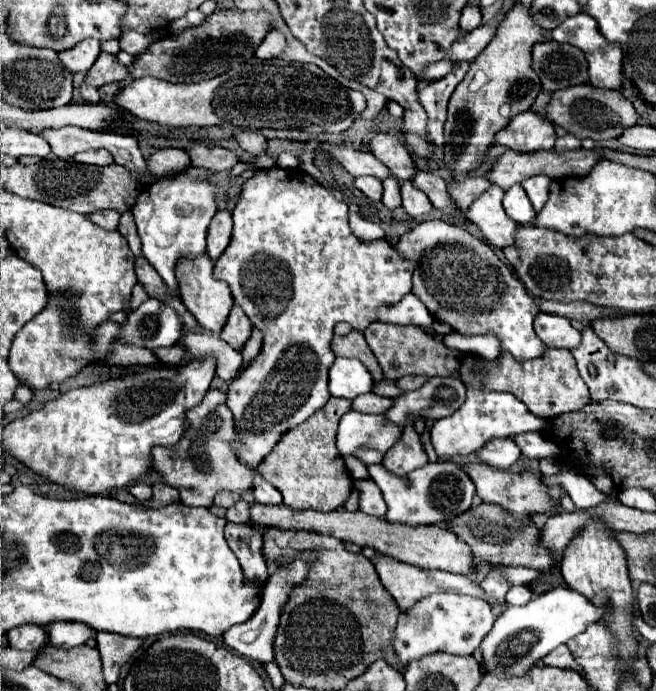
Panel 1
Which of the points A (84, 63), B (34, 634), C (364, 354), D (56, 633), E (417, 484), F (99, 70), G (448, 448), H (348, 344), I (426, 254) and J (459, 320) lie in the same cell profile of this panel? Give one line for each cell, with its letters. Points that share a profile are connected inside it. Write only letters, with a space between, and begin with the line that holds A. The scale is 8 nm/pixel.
A
B
C H
D
E
F
G
I J

